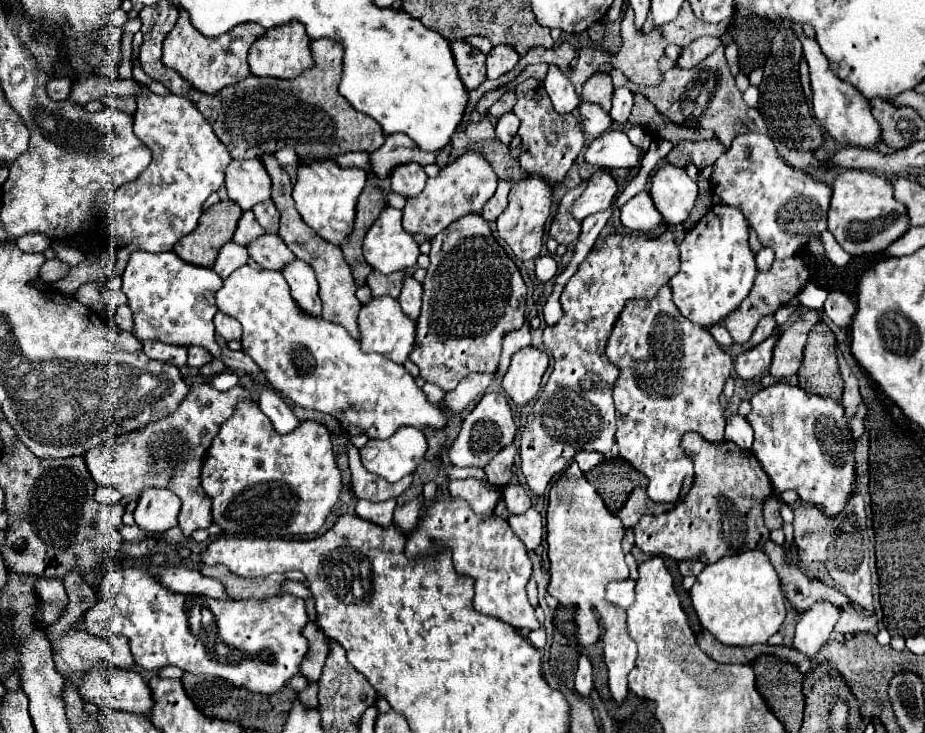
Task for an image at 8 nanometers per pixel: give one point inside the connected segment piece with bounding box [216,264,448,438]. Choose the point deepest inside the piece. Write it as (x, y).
(318, 364)

